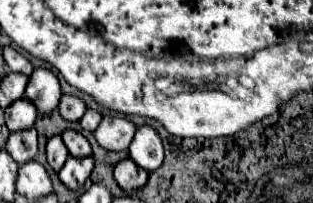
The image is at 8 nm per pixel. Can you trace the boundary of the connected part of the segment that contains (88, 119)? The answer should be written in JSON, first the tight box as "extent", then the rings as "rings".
{"extent":[80,108,100,130],"rings":[[[88,108],[86,112],[84,112],[84,116],[82,116],[82,120],[80,120],[80,124],[82,124],[82,128],[84,130],[96,130],[96,126],[100,124],[100,112],[96,112],[96,110],[92,110],[92,108]]]}

